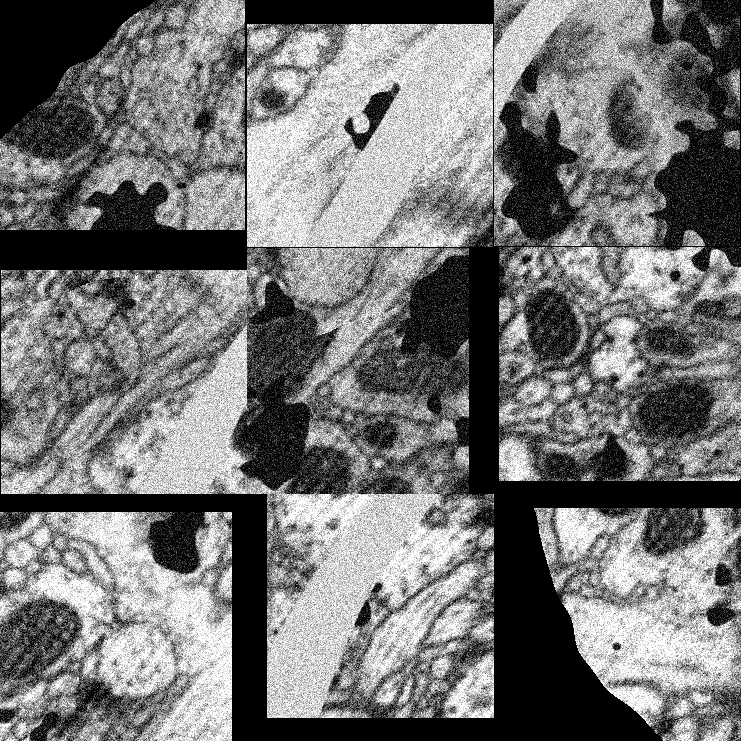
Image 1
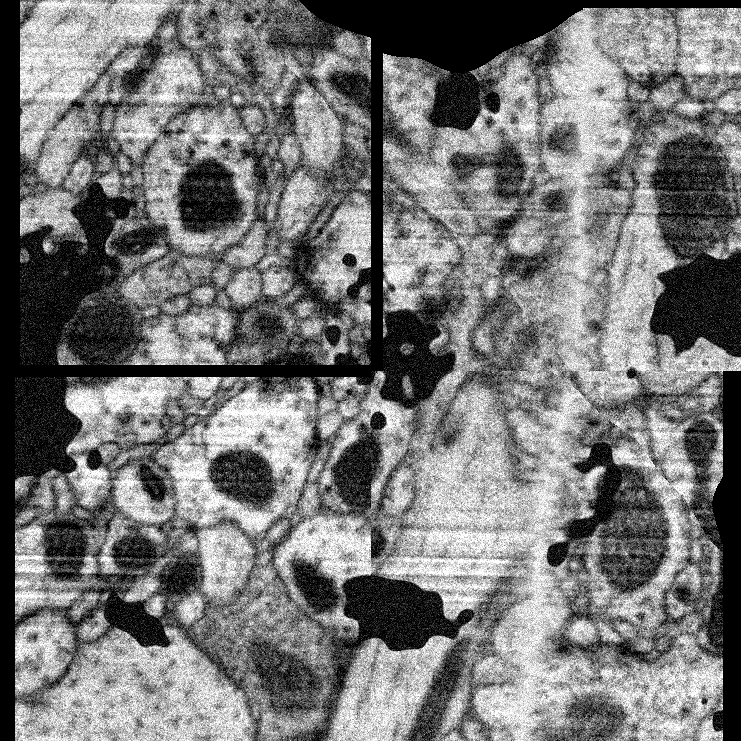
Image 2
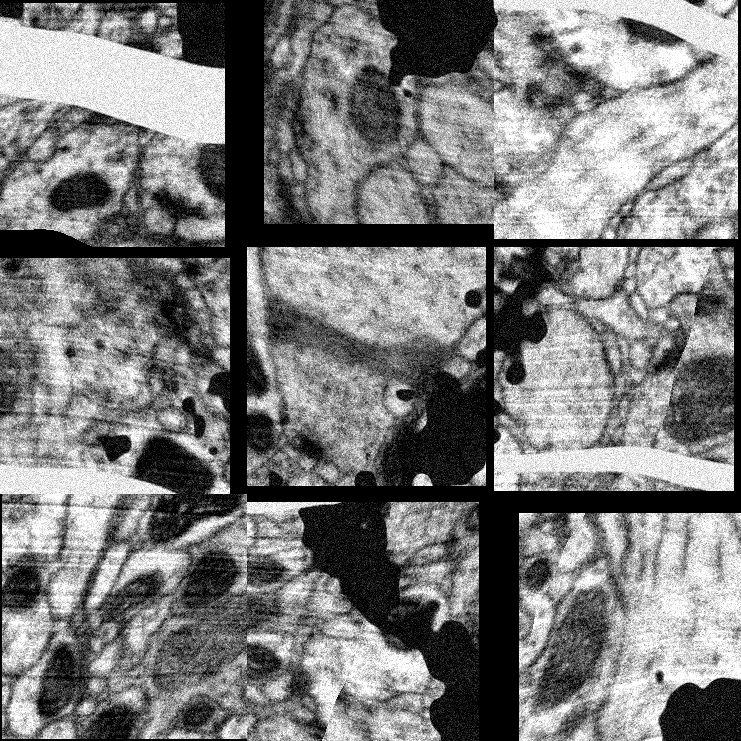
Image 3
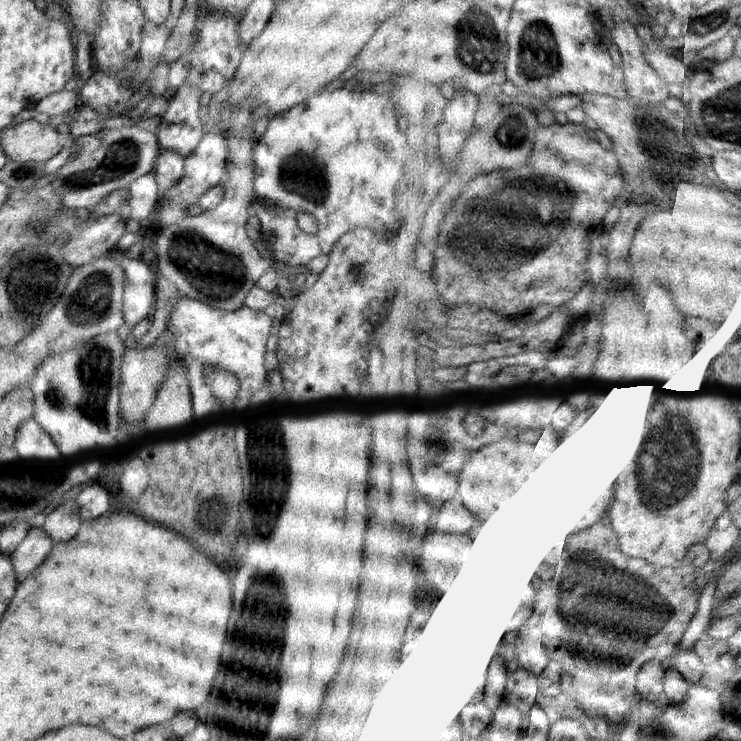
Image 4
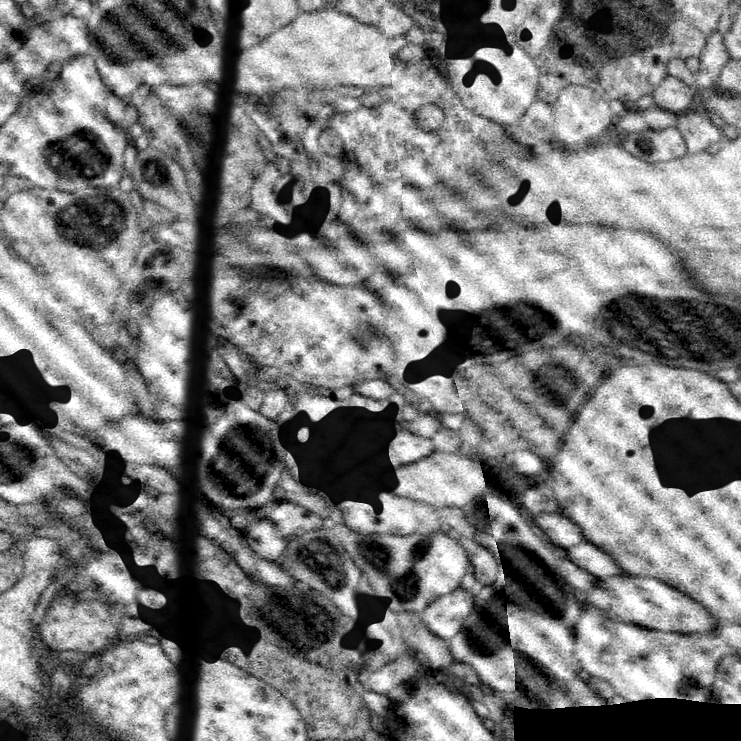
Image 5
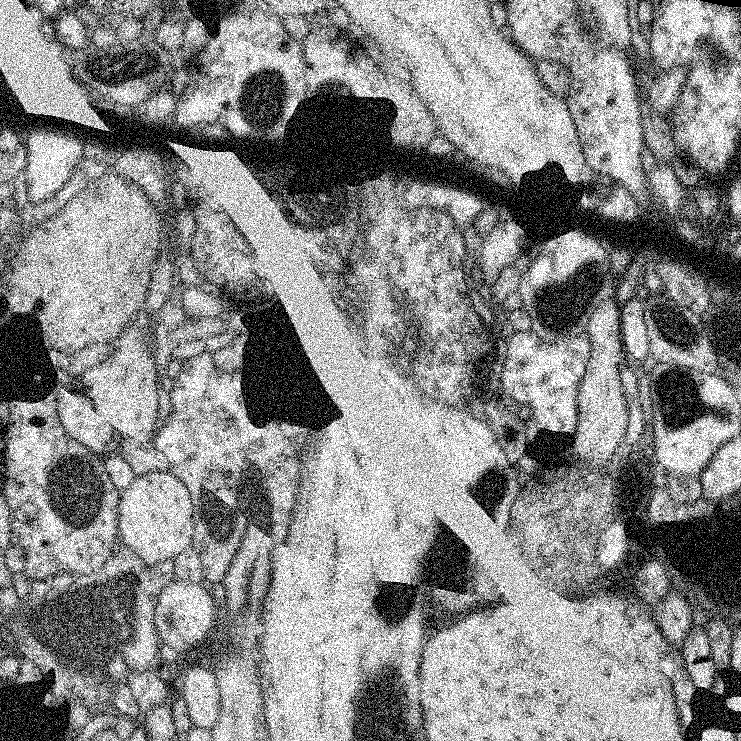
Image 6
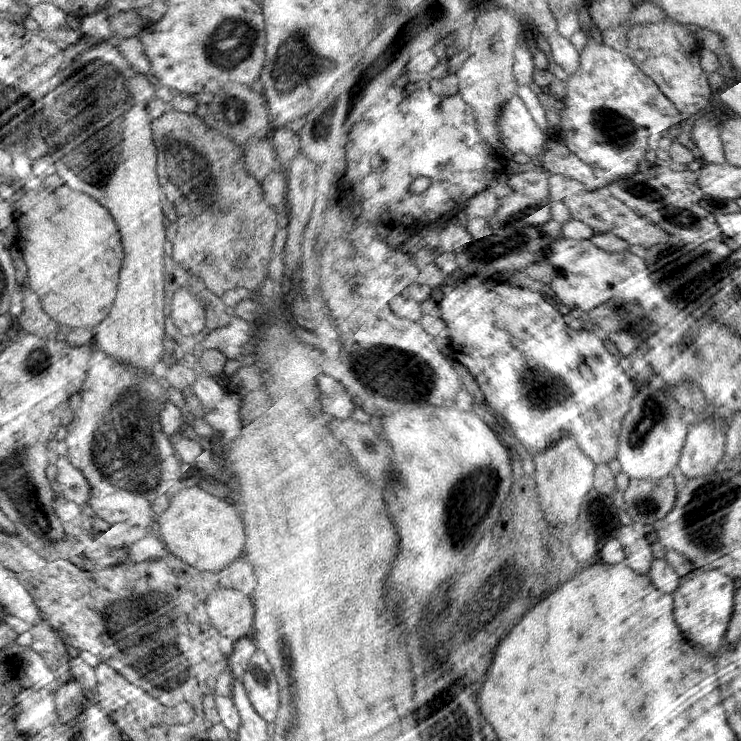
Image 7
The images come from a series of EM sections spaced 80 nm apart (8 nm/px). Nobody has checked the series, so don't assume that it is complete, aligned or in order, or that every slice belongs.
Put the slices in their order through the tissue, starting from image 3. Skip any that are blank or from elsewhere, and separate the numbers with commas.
3, 6, 4, 5, 1, 7, 2

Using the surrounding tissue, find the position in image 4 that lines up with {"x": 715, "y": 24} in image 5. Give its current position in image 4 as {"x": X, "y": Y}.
{"x": 581, "y": 719}

